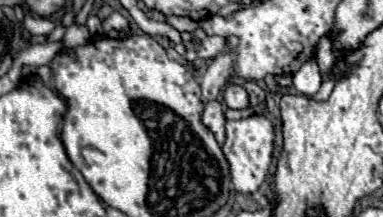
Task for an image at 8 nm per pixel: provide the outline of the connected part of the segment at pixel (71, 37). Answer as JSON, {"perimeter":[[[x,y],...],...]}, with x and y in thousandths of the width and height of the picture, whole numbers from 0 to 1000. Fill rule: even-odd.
{"perimeter":[[[188,111],[172,138],[172,166],[162,175],[162,194],[167,194],[172,221],[198,221],[198,212],[225,203],[230,175],[235,175],[235,147],[230,147],[230,120],[225,111]]]}

